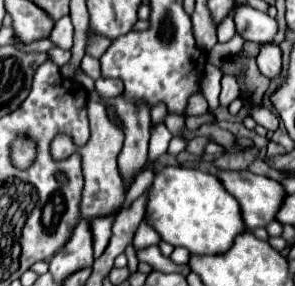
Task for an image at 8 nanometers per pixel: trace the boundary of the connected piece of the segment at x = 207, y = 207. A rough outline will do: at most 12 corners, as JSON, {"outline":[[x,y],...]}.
{"outline":[[155,174],[147,218],[191,256],[225,254],[247,232],[215,174]]}

